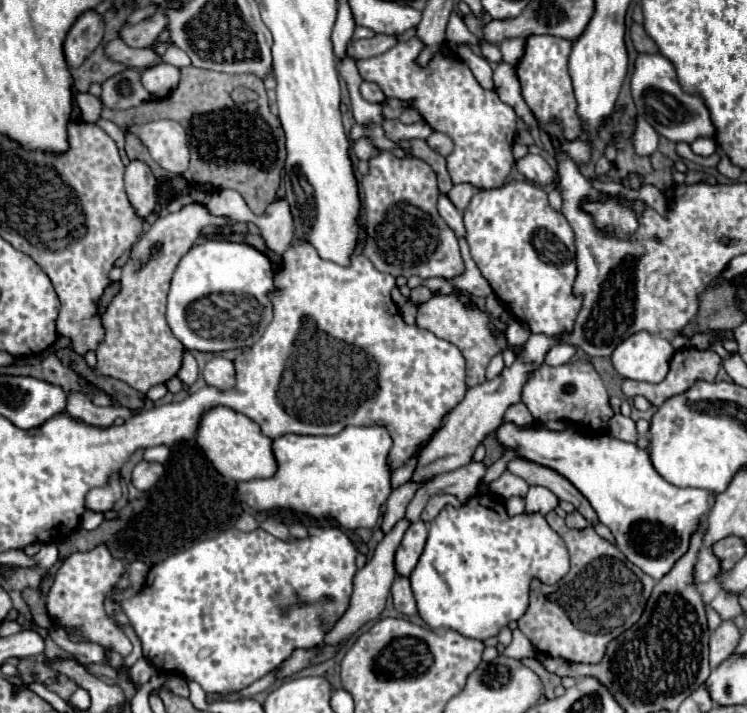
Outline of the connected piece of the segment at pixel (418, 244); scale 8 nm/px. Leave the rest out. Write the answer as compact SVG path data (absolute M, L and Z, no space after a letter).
M380 152L368 160L368 174L360 180L366 216L364 256L376 270L392 276L454 278L464 272L458 240L436 210L438 186L434 170L418 158L396 158Z

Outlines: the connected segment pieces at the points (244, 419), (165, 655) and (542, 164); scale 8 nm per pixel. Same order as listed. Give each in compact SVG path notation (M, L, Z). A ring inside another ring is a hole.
M216 406L208 410L200 420L196 442L204 448L214 468L232 482L270 478L278 470L274 450L272 450L272 440L268 436L262 436L262 430L254 420L250 420L248 416L242 416L240 412L234 412L232 408Z
M312 522L306 538L292 536L290 540L280 540L262 528L254 532L228 528L152 566L142 590L122 600L120 608L142 642L144 658L160 674L176 674L198 682L206 694L226 696L274 672L294 650L324 646L326 632L334 628L350 604L354 558L354 544L336 526Z
M526 154L524 158L516 160L516 168L520 174L526 176L526 180L546 186L552 182L554 178L554 170L548 166L548 162L542 156L534 156L534 154Z

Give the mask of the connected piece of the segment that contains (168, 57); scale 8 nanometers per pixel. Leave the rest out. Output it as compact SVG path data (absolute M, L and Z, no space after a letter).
M172 44L172 46L166 50L166 54L164 54L164 62L182 68L182 66L188 66L188 64L190 64L190 58L186 56L186 52L182 52L180 48L176 48L176 46Z

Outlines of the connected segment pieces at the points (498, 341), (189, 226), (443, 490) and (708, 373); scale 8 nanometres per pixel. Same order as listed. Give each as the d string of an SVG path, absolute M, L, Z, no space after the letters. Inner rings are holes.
M434 294L428 302L418 306L418 316L416 316L416 326L434 332L438 338L452 342L454 346L460 348L464 360L466 360L466 384L474 386L485 380L485 372L488 362L494 354L502 352L506 348L506 338L504 334L494 336L494 328L490 324L490 316L482 310L470 310L464 304L456 300L456 296L442 296Z
M190 204L184 206L180 212L174 214L166 214L160 216L150 230L132 246L130 252L130 260L122 266L122 278L120 278L120 292L112 298L112 302L108 304L106 312L102 314L102 328L104 328L104 340L98 344L96 348L96 366L94 372L98 376L110 376L110 378L118 378L126 384L130 384L132 388L136 388L138 392L148 392L152 386L156 384L164 384L170 378L176 376L176 372L182 366L182 352L184 346L182 342L172 334L168 322L166 322L166 296L168 296L168 288L170 288L170 280L174 276L174 270L180 262L180 258L192 248L192 244L198 240L202 228L214 224L214 226L224 226L228 224L228 218L218 218L208 214L208 210L202 204Z
M470 462L462 468L456 468L452 472L436 476L434 480L430 480L426 486L422 486L416 492L414 500L406 508L404 518L412 524L418 522L420 514L422 514L422 508L426 506L428 498L434 496L434 494L454 494L460 502L466 502L470 496L474 496L478 492L478 482L484 476L484 472L486 472L484 464Z
M682 348L670 362L670 372L664 382L648 384L636 380L624 380L622 392L632 398L642 394L652 406L662 406L668 398L686 392L698 380L714 382L722 358L712 350L696 350L696 348Z

